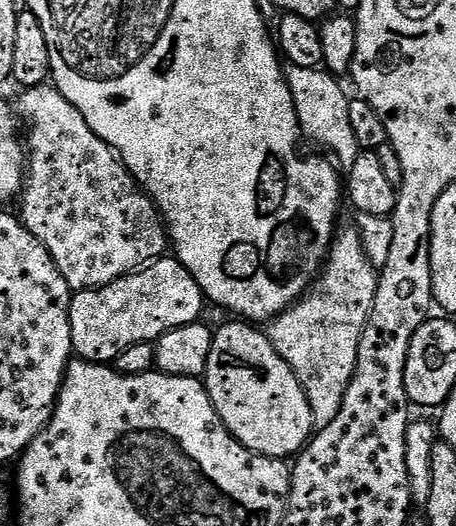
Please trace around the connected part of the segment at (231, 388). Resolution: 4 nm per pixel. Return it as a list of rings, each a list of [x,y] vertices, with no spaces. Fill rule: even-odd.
[[[231,320],[220,330],[214,331],[213,352],[209,352],[209,364],[205,375],[205,385],[213,400],[216,412],[221,416],[225,428],[245,448],[266,458],[290,459],[298,455],[311,441],[315,430],[313,412],[305,396],[305,388],[297,380],[293,368],[273,348],[270,337],[262,329],[243,320]]]

